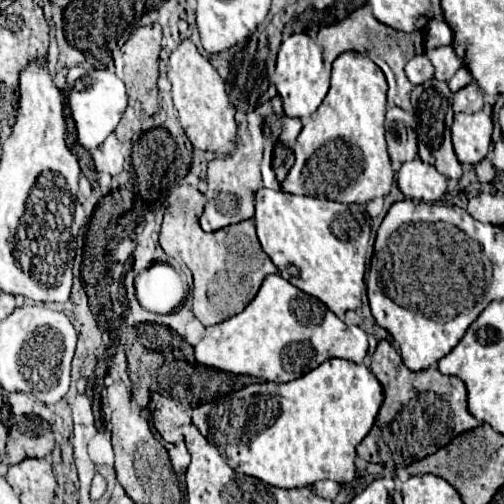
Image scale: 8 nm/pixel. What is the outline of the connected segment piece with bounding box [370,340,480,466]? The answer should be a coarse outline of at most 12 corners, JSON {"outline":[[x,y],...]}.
{"outline":[[378,342],[376,416],[398,466],[480,426],[466,386]]}

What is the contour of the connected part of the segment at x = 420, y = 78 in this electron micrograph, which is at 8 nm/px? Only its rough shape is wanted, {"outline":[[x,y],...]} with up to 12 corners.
{"outline":[[424,54],[406,64],[414,86],[434,78],[434,66]]}

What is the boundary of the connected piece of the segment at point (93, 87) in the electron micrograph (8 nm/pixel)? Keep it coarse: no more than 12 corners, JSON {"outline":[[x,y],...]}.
{"outline":[[70,68],[78,142],[100,146],[122,120],[126,86],[108,70]]}

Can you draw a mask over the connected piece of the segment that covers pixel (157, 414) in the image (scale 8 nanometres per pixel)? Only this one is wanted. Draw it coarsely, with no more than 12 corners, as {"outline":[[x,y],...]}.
{"outline":[[152,394],[152,424],[166,442],[182,442],[190,418],[170,398]]}

